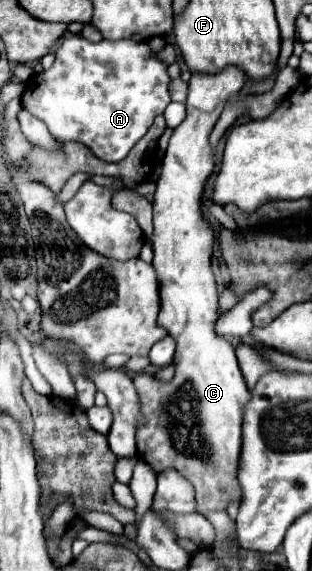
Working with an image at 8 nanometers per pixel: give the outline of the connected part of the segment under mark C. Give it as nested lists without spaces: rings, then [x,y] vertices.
[[[225,67],[215,75],[193,73],[189,79],[189,97],[187,97],[187,117],[173,131],[169,139],[169,147],[163,159],[163,175],[157,181],[155,201],[153,201],[153,223],[155,231],[149,239],[155,257],[153,265],[157,269],[157,277],[161,283],[161,313],[159,325],[169,331],[169,335],[177,341],[179,361],[175,365],[175,375],[171,381],[157,381],[153,373],[137,373],[133,383],[141,397],[141,413],[145,415],[145,425],[137,429],[137,453],[143,461],[147,461],[157,473],[167,467],[175,467],[181,471],[195,487],[197,513],[207,511],[227,511],[229,503],[241,501],[241,485],[237,481],[237,465],[241,453],[241,423],[243,423],[243,407],[249,403],[251,393],[245,387],[245,379],[239,371],[237,357],[233,345],[219,337],[213,331],[217,315],[217,285],[211,271],[211,255],[215,241],[215,225],[205,219],[201,211],[203,191],[209,175],[215,169],[213,149],[209,143],[209,133],[219,119],[219,103],[221,109],[225,103],[241,91],[245,85],[245,73],[239,67]]]

